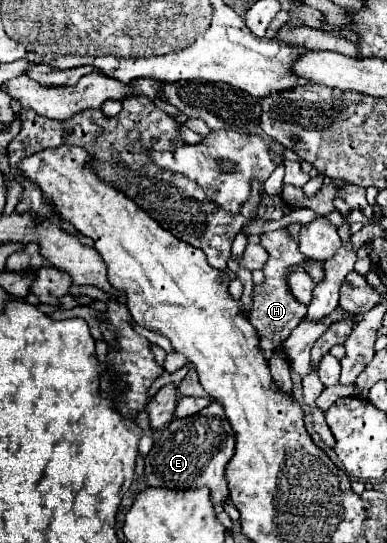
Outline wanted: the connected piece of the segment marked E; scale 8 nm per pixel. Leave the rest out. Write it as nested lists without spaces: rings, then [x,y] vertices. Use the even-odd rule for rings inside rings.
[[[212,401],[200,413],[190,415],[188,419],[174,419],[168,427],[164,427],[160,439],[154,443],[150,453],[146,455],[144,479],[150,487],[166,487],[166,489],[210,489],[210,501],[214,505],[224,503],[230,495],[226,483],[226,463],[230,463],[236,447],[236,435],[226,419],[224,407],[218,401]]]

